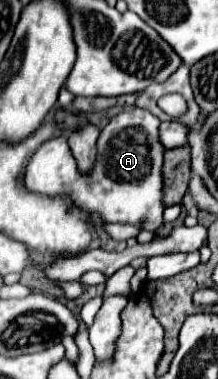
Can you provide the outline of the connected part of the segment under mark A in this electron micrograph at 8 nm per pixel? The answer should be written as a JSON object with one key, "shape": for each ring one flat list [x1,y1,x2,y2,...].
{"shape":[[138,107,112,117,98,139,96,167,88,177,78,175,66,135,54,137,30,157,24,171,24,187,42,195,70,195,80,209,100,213,106,223,132,223,156,231,164,211,160,201,164,149,160,149,160,141,156,141,158,125,160,121,152,113]]}

